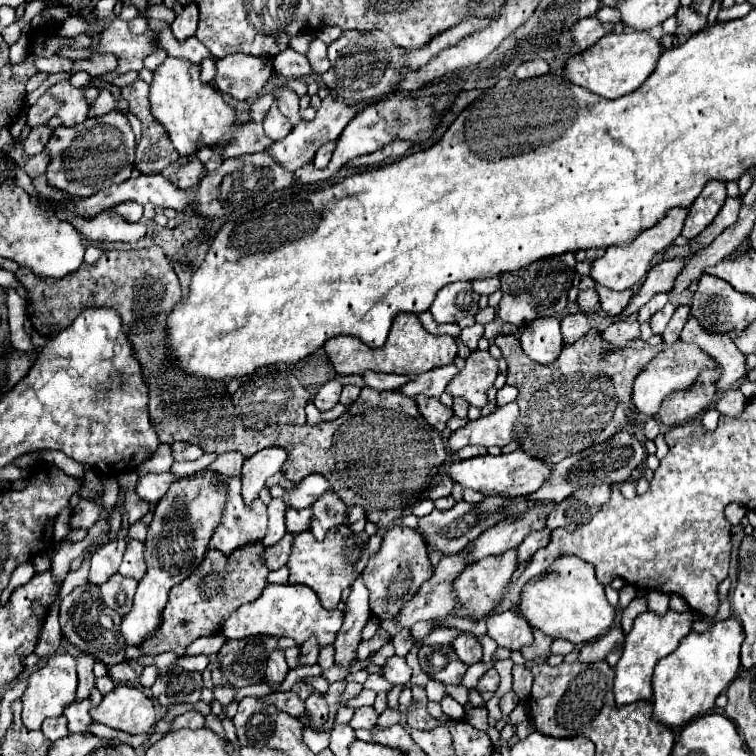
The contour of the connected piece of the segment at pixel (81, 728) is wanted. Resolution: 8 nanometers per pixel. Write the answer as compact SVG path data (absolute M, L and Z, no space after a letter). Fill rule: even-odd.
M84 699L80 703L72 703L66 707L64 717L68 719L68 731L70 733L90 733L92 717L90 717L90 699Z

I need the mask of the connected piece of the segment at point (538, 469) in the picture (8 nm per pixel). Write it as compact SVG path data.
M518 447L516 451L508 453L508 455L478 455L466 461L458 461L450 467L448 475L458 481L462 487L470 487L474 491L480 491L482 495L530 495L534 491L538 491L542 487L542 483L546 483L550 479L550 471L552 471L552 463L538 459L534 455L530 455L528 451L524 451L522 447Z

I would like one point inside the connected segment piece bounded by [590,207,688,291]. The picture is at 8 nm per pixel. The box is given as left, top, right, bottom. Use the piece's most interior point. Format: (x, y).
(622, 267)

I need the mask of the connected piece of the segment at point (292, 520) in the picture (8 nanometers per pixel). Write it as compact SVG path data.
M286 509L286 527L290 533L302 533L308 529L310 509Z

